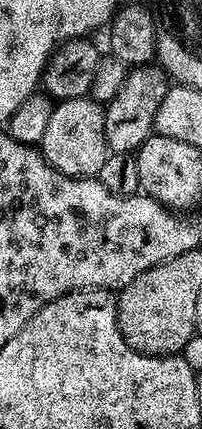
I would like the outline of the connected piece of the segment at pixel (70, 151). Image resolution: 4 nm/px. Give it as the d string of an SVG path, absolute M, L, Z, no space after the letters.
M92 97L58 102L51 113L51 121L47 121L47 133L43 133L39 150L59 173L74 177L100 176L103 161L107 161L111 153L105 136L105 107Z

